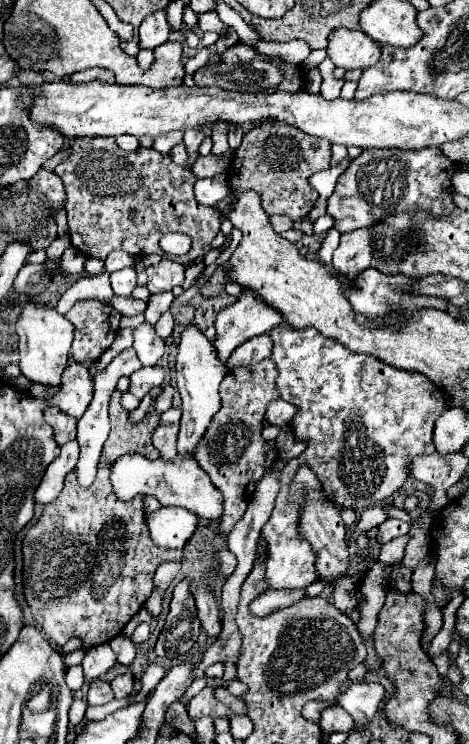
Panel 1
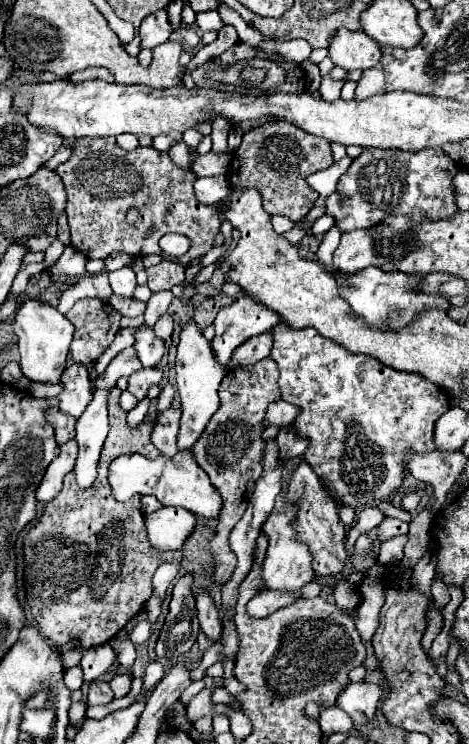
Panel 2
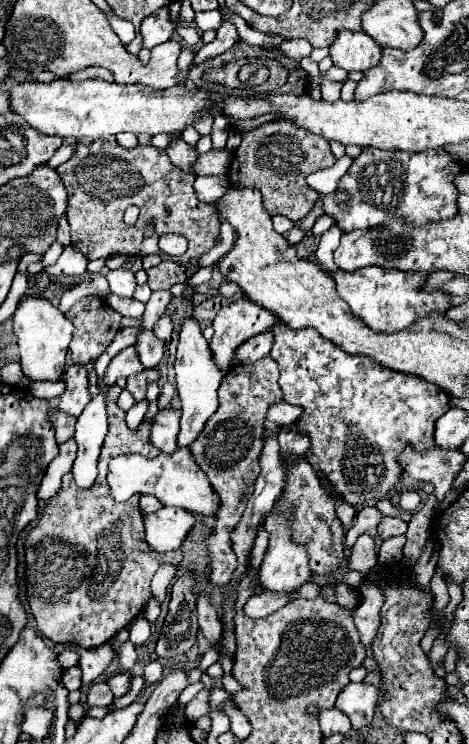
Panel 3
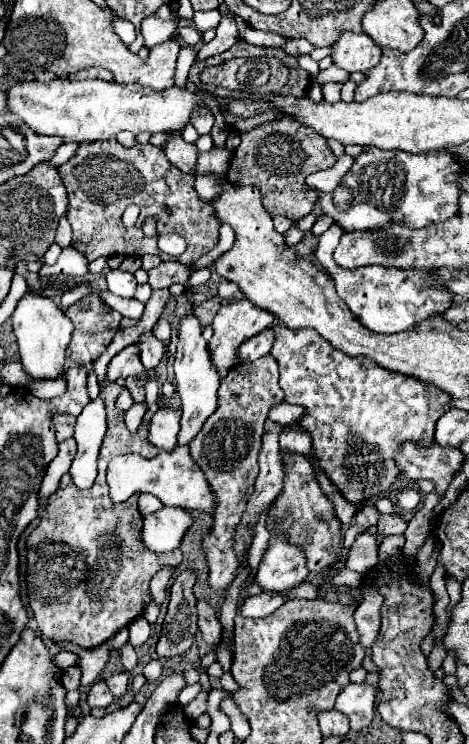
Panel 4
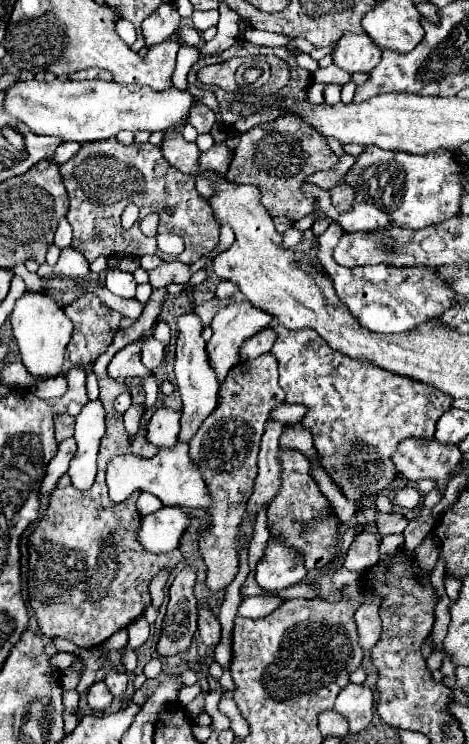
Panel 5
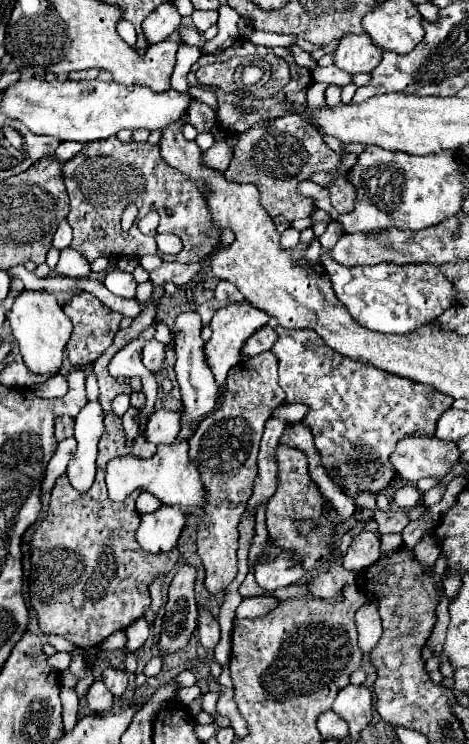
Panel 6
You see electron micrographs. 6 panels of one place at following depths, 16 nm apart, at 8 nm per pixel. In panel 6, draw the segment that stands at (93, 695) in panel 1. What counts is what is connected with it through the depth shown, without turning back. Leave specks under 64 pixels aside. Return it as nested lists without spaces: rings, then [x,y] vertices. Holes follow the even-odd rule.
[[[94,682],[86,694],[86,700],[88,700],[88,708],[92,712],[100,712],[100,714],[106,714],[112,706],[112,692],[106,688],[104,682]]]

